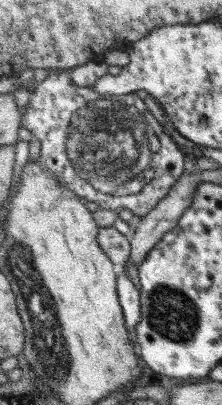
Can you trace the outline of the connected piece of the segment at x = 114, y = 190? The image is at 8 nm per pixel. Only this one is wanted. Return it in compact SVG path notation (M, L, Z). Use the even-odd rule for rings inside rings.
M58 70L58 72L49 72L49 75L37 85L31 97L28 107L24 109L23 127L29 130L32 135L36 136L41 144L40 157L43 165L57 175L61 183L65 183L68 188L72 188L78 196L84 198L85 201L93 201L98 203L100 209L110 210L112 213L119 213L122 208L128 208L133 211L137 218L142 218L148 215L162 200L170 193L170 189L177 184L180 177L186 173L186 161L190 161L190 157L186 157L186 153L182 153L182 149L178 149L178 141L174 141L174 137L170 137L170 133L166 133L162 123L156 119L154 113L148 109L144 94L129 93L125 96L108 95L105 93L96 92L90 87L78 86L73 82L70 70Z

